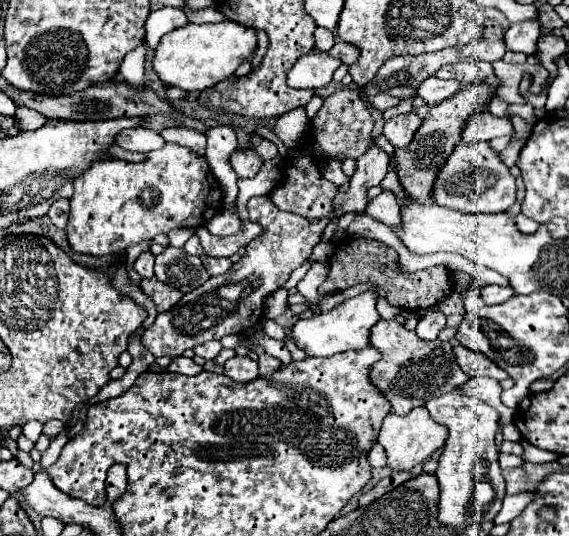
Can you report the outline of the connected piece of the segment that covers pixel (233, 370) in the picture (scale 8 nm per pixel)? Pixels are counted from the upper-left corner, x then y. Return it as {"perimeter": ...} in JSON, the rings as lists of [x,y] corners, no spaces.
{"perimeter":[[[233,356],[231,360],[225,362],[225,376],[233,378],[235,382],[251,382],[259,376],[257,372],[257,362],[251,360],[249,356]]]}

